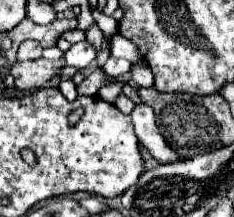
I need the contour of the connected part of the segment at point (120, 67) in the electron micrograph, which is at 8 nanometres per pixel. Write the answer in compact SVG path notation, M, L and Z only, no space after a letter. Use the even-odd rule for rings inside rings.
M109 58L109 60L107 60L107 70L103 70L103 72L105 72L107 76L117 78L117 76L127 74L129 68L131 68L131 62L127 62L127 60L119 60L119 58Z

